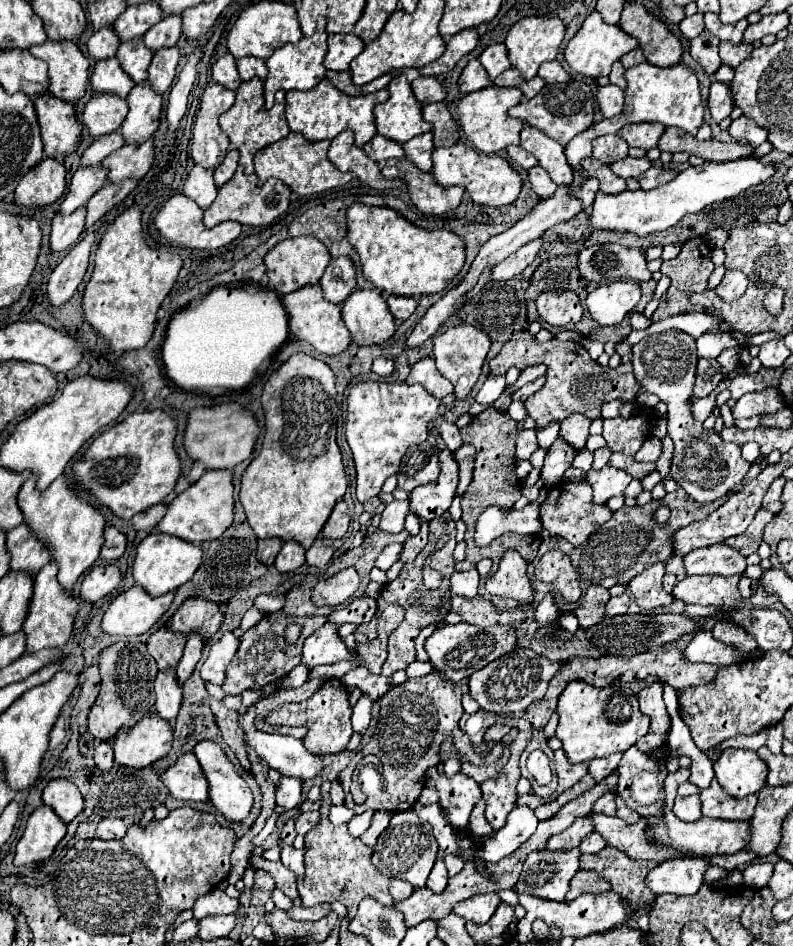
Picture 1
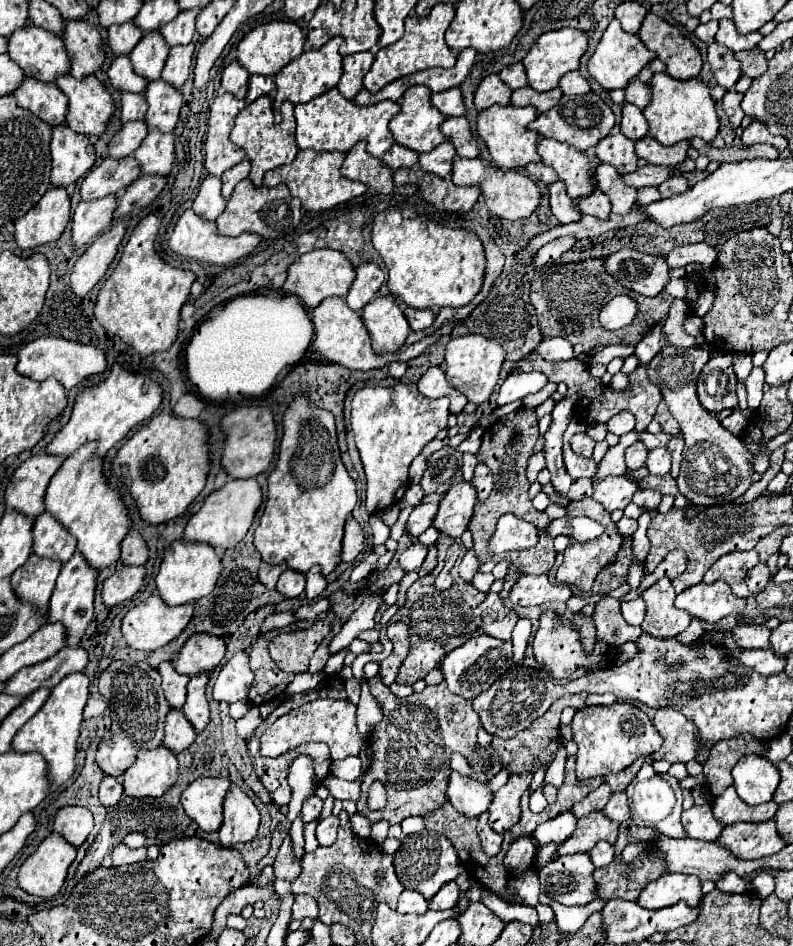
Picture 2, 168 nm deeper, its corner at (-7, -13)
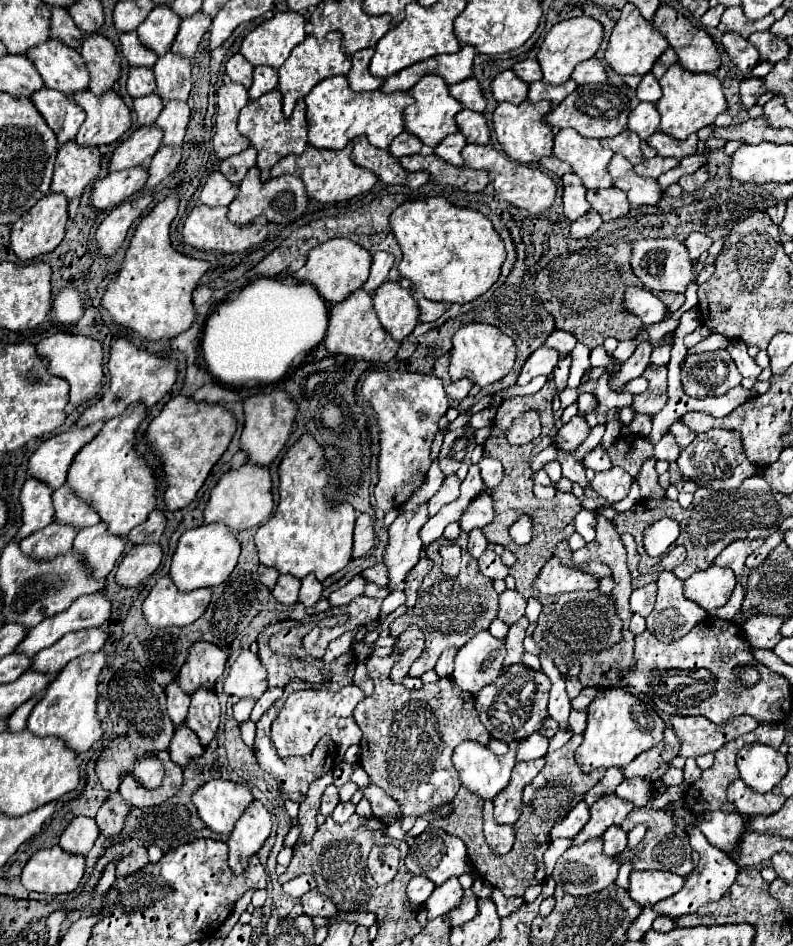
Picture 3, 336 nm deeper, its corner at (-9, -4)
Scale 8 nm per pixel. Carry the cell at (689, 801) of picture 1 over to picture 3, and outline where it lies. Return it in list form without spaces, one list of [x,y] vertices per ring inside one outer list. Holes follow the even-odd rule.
[[[709,812],[709,816],[697,816],[697,828],[705,834],[709,844],[715,848],[735,854],[745,830],[745,820],[741,814]]]

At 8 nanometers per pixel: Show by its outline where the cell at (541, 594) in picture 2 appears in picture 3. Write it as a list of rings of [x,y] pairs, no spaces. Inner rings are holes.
[[[555,556],[543,566],[543,570],[535,582],[535,588],[541,594],[595,590],[597,586],[599,586],[599,580],[595,580],[591,574],[587,574],[579,568],[563,566],[559,562],[559,558],[555,558]]]

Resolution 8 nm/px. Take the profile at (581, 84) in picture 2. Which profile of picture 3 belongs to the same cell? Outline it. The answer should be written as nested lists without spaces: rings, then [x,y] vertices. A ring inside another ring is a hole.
[[[589,58],[581,64],[577,64],[573,76],[571,76],[577,84],[605,84],[607,82],[607,74],[605,74],[605,68],[603,64],[597,60],[597,58]]]

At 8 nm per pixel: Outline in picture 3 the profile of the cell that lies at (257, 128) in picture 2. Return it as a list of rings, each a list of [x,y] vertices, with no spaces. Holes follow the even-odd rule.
[[[271,90],[269,94],[261,96],[259,100],[251,100],[239,116],[239,132],[251,140],[251,146],[257,148],[257,168],[260,170],[260,179],[269,180],[269,170],[281,158],[289,154],[303,154],[307,146],[307,120],[305,120],[305,102],[299,100],[291,118],[285,118],[281,112],[281,92]]]

